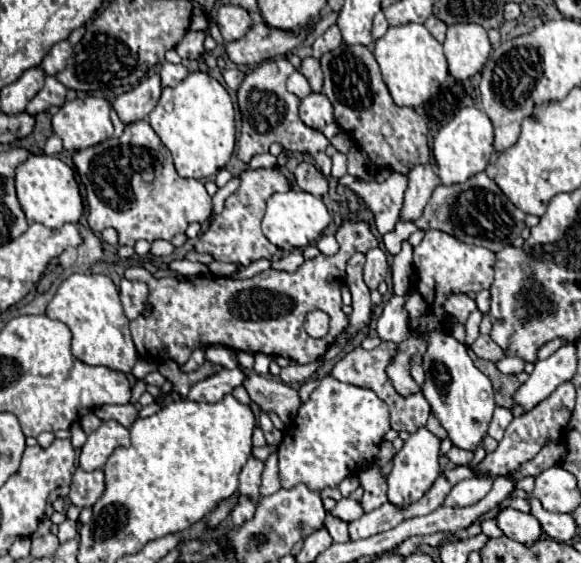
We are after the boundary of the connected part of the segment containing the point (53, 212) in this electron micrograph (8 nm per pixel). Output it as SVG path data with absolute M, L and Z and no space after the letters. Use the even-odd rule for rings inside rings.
M31 155L25 163L17 167L17 197L27 215L27 221L43 223L49 229L59 229L65 223L77 223L83 215L83 197L79 193L79 183L75 171L57 157L51 155Z

